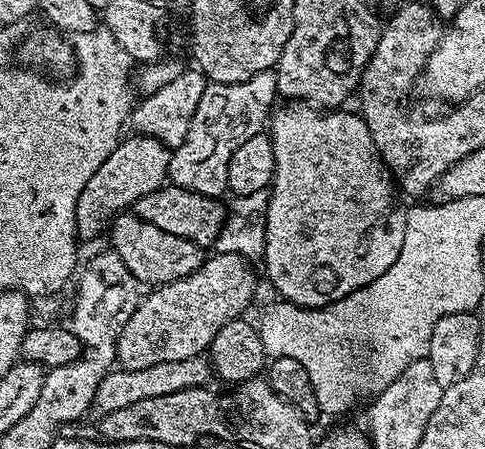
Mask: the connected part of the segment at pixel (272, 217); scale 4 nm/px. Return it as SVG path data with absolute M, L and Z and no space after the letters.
M308 105L278 106L272 112L271 122L267 127L267 134L273 140L275 149L275 173L273 182L267 191L267 206L265 208L265 275L273 282L273 287L278 291L284 302L292 303L294 307L326 307L351 293L355 293L360 287L371 285L375 277L383 277L391 265L395 265L395 257L399 257L399 249L403 249L403 229L405 228L405 211L397 204L398 192L385 164L381 162L381 156L375 149L375 141L371 141L371 133L367 125L362 121L360 114L348 115L345 109L321 110Z

